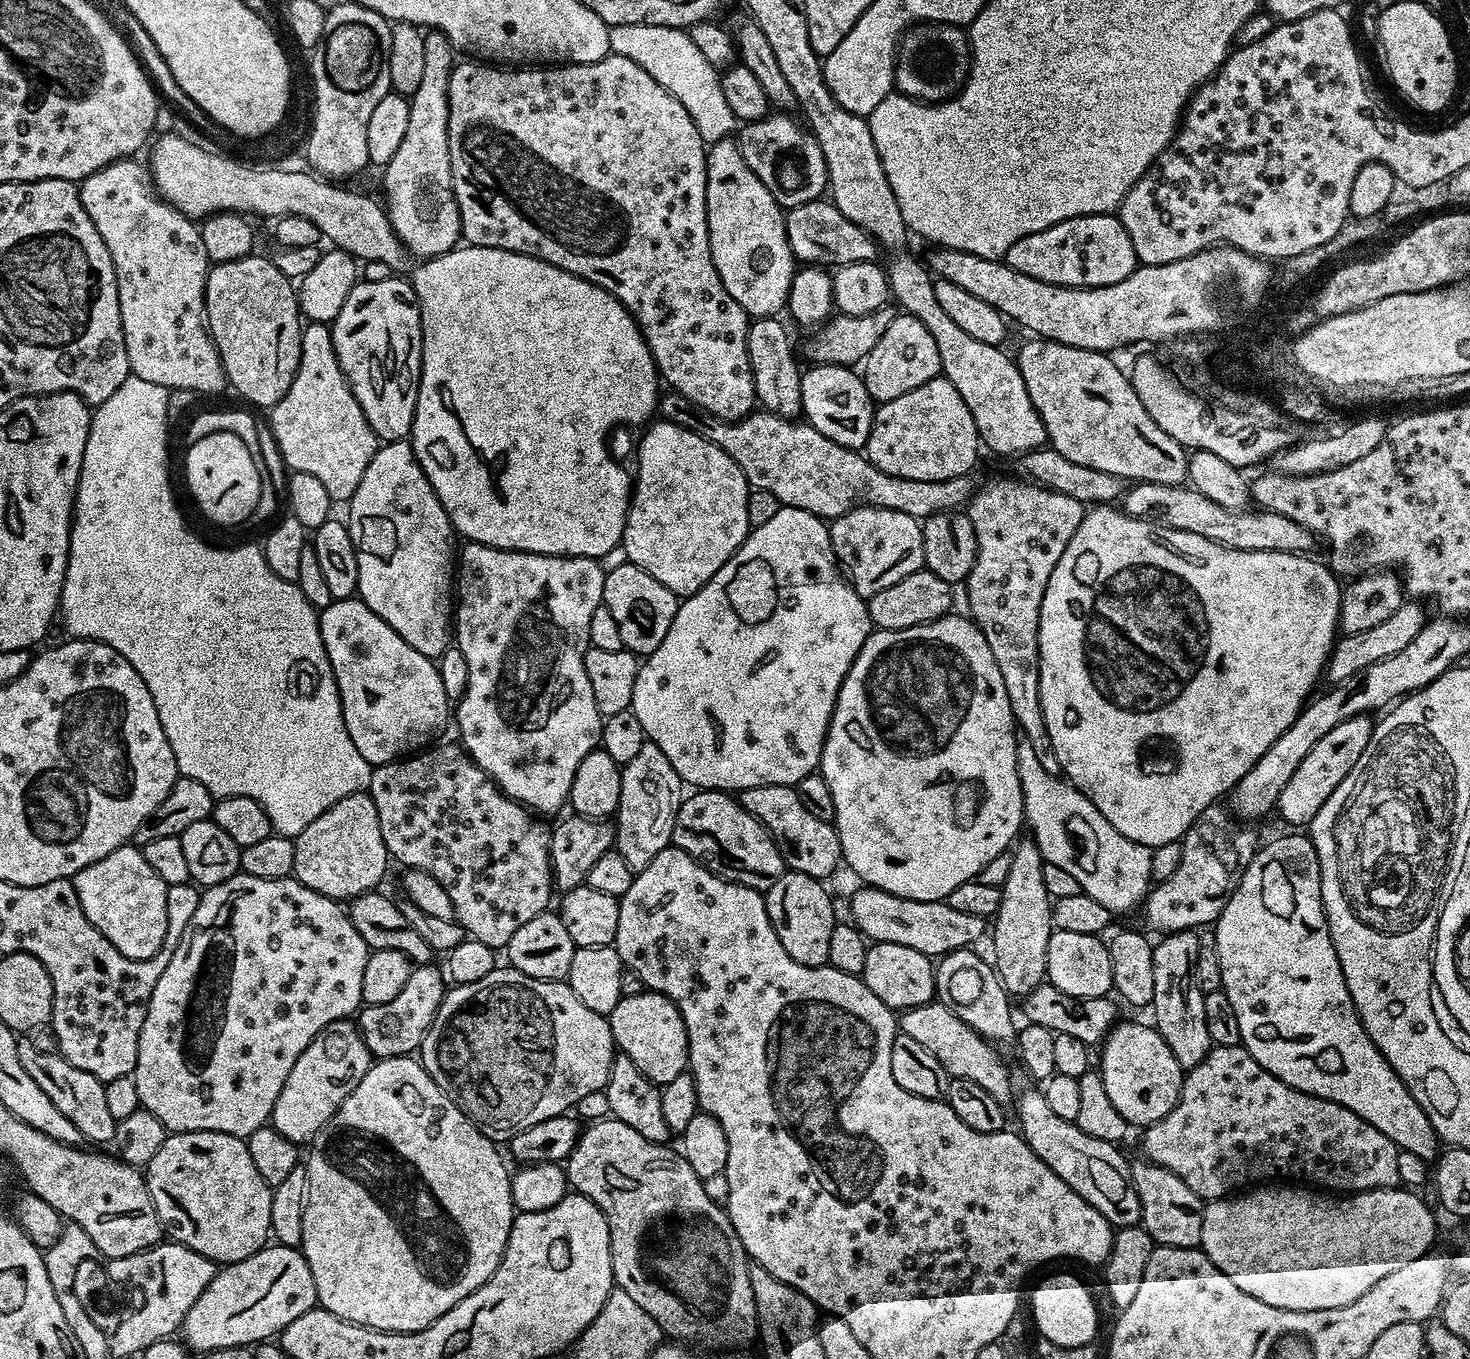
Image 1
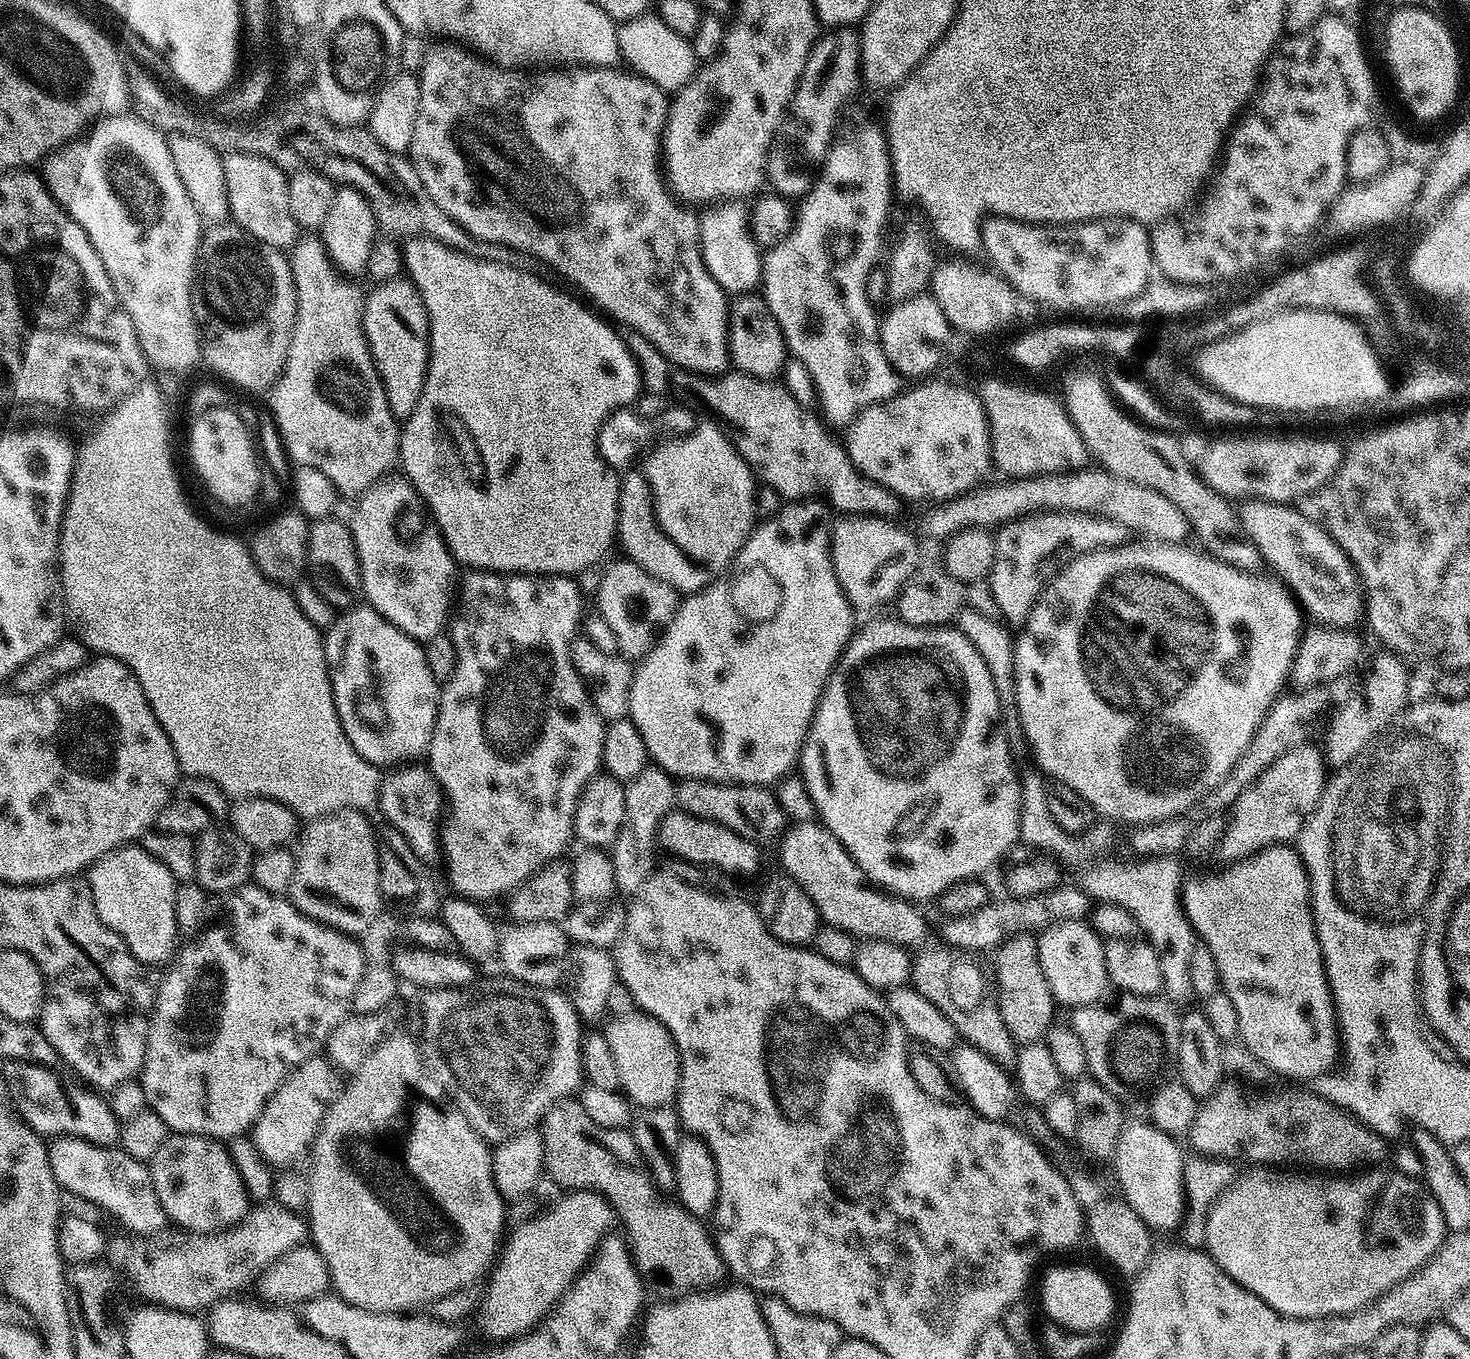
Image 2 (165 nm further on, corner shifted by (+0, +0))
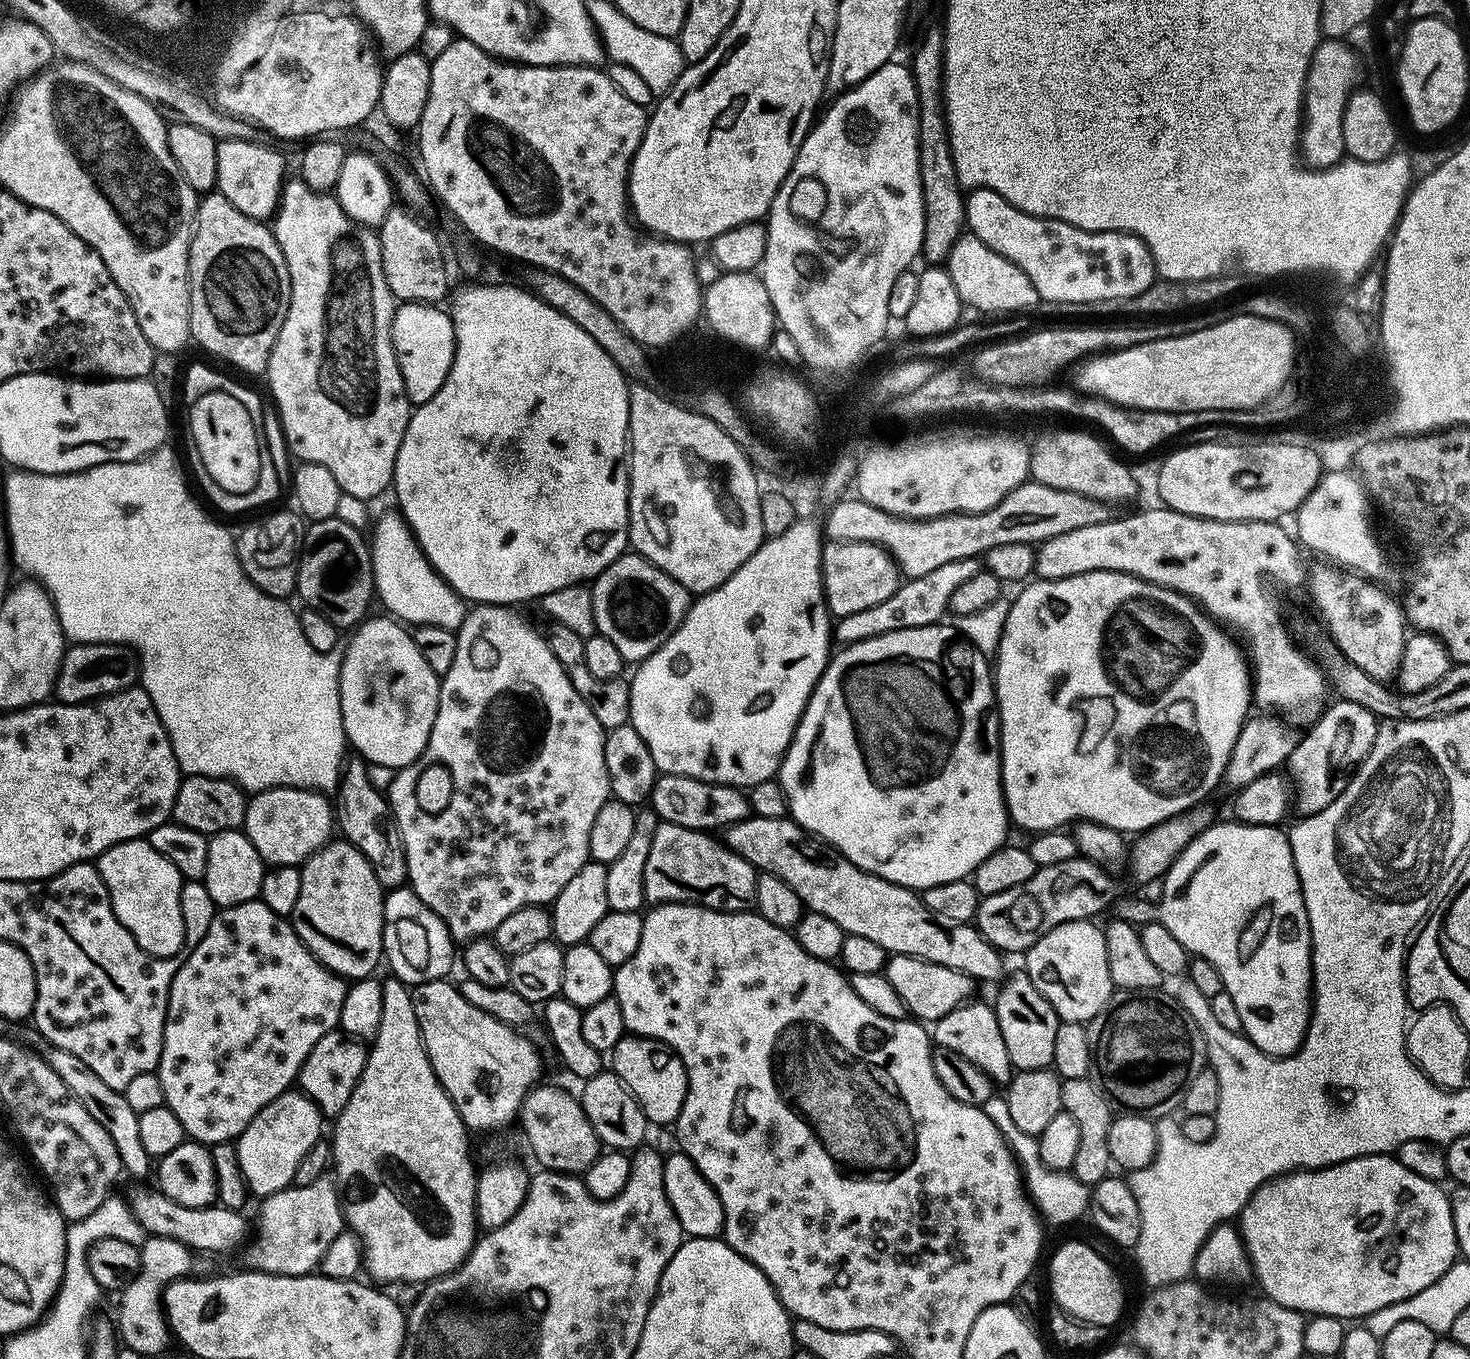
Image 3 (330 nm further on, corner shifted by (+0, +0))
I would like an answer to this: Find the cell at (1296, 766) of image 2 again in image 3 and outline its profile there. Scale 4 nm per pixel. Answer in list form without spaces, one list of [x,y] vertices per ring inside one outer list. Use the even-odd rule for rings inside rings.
[[[1337,699],[1329,703],[1319,718],[1305,731],[1309,732],[1305,736],[1303,733],[1297,739],[1296,748],[1286,761],[1286,772],[1294,789],[1294,808],[1300,811],[1301,817],[1310,818],[1315,812],[1327,812],[1329,806],[1336,802],[1338,794],[1344,793],[1350,787],[1354,773],[1359,772],[1361,764],[1367,761],[1368,755],[1377,747],[1376,735],[1380,725],[1381,721],[1370,710],[1366,710],[1366,706]]]

